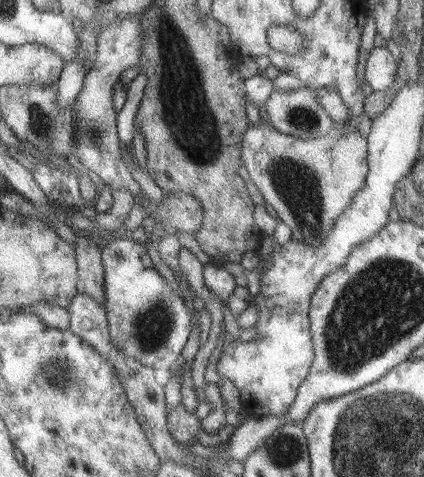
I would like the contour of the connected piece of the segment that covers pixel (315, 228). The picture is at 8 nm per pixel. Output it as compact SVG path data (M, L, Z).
M260 120L246 128L240 146L240 160L249 172L250 181L258 187L266 202L273 206L280 220L291 228L292 239L304 245L320 246L340 213L352 204L355 195L364 188L368 174L368 139L356 127L355 124L354 132L344 132L343 123L340 123L328 133L312 139L300 139L278 132L268 121Z

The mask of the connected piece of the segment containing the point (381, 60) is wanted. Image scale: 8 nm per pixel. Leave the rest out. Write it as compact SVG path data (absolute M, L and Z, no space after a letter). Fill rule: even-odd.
M376 48L366 60L365 79L374 91L387 91L395 81L399 64L387 48Z

